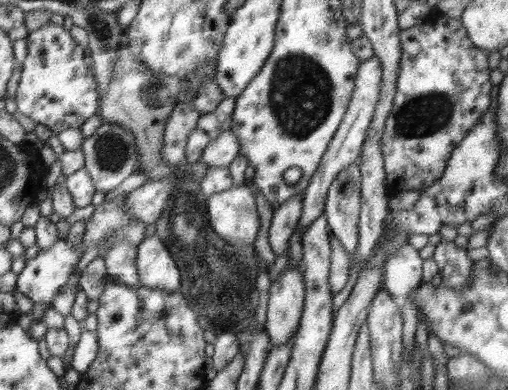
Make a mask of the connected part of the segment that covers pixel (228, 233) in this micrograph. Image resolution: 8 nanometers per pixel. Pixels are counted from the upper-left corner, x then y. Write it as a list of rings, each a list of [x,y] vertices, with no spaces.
[[[232,186],[207,196],[210,229],[232,246],[252,245],[260,229],[255,192],[248,186]]]

